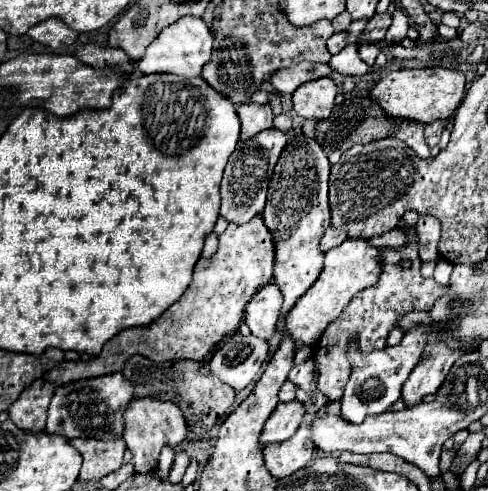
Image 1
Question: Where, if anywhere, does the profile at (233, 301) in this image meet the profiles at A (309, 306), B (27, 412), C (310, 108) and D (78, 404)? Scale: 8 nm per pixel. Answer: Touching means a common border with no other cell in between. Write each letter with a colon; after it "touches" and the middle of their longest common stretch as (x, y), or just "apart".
A: apart
B: touches (49, 381)
C: apart
D: touches (88, 377)

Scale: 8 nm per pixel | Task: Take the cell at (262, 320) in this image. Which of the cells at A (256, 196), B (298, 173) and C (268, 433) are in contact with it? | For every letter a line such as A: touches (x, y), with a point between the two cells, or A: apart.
A: apart
B: touches (281, 295)
C: apart

